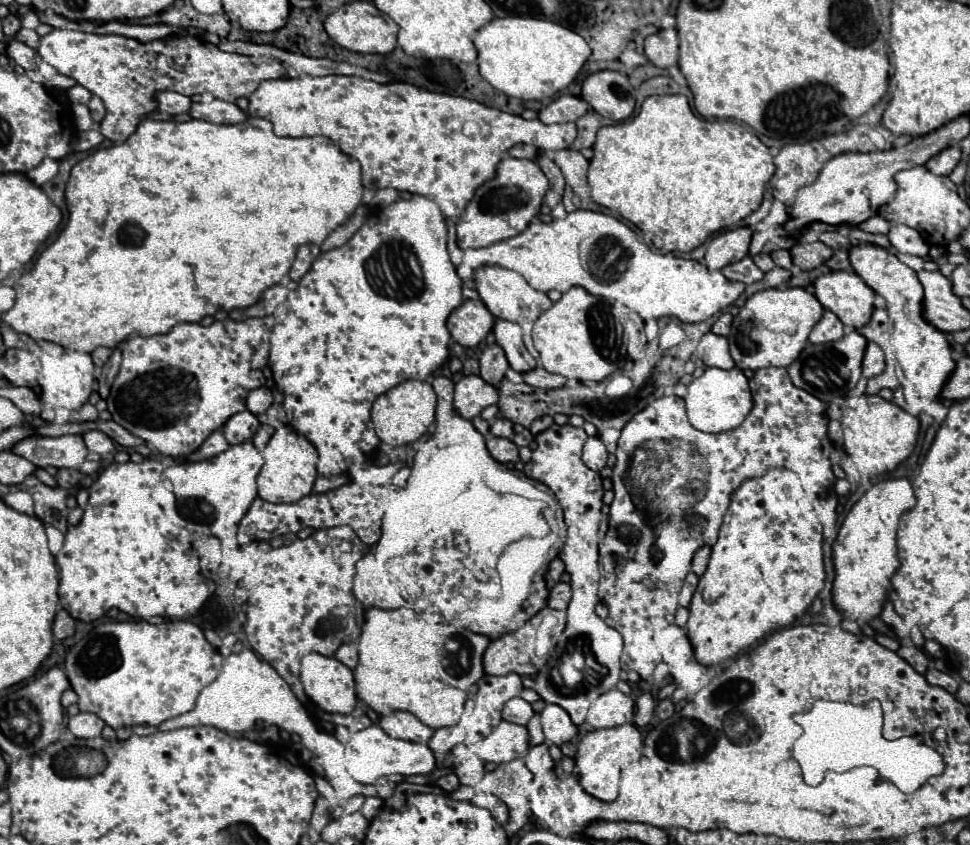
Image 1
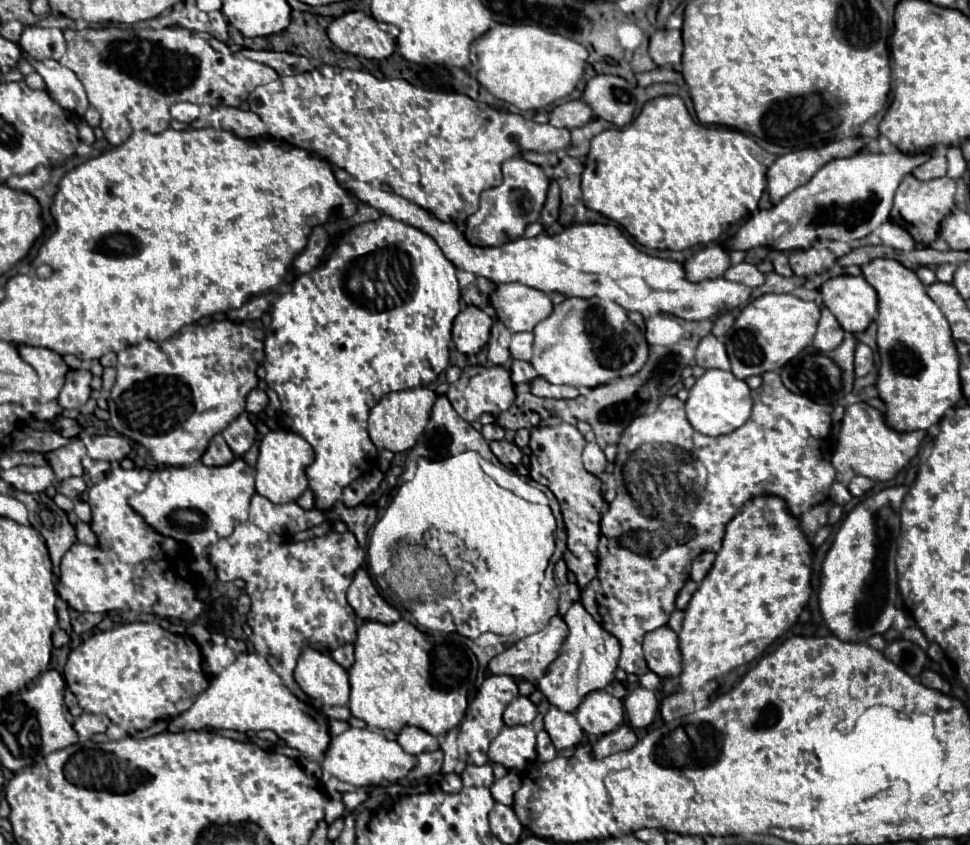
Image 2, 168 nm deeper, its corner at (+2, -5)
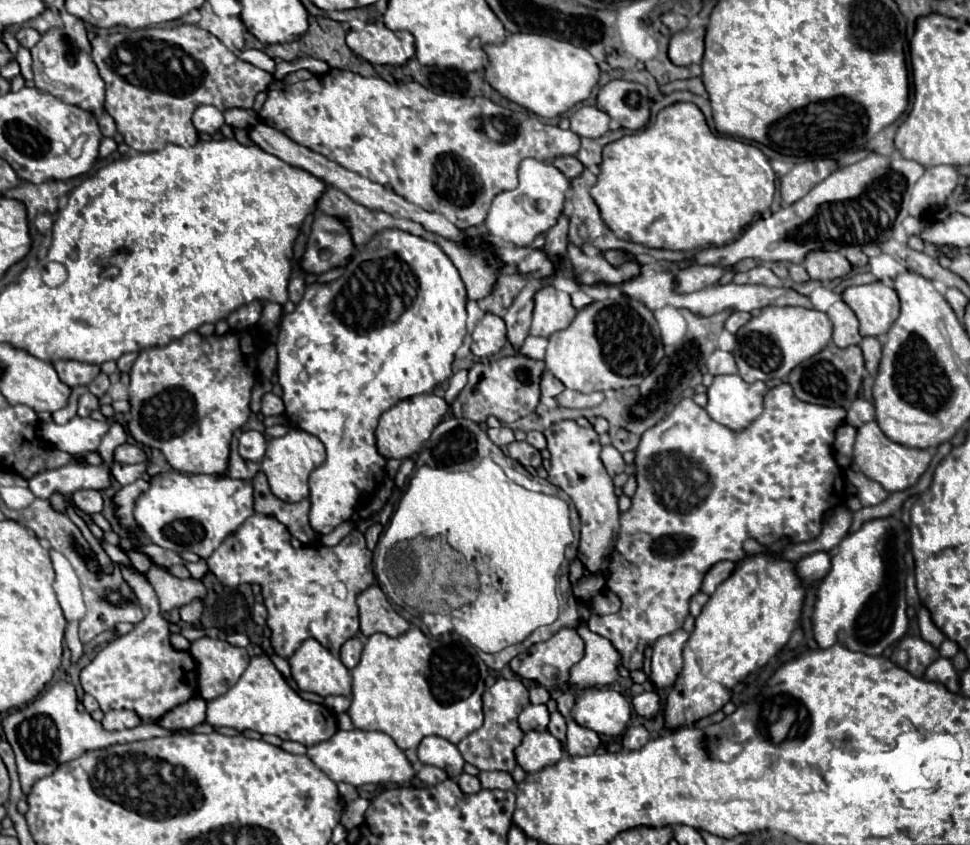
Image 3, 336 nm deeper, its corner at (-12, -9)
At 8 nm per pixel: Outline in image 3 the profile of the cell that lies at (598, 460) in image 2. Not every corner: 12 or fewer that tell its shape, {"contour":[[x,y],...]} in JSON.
{"contour":[[603,446],[601,460],[609,476],[625,470],[625,462],[619,450]]}

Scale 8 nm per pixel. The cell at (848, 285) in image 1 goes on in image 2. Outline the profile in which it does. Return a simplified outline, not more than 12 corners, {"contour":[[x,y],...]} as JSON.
{"contour":[[863,276],[829,278],[823,306],[849,334],[877,316]]}

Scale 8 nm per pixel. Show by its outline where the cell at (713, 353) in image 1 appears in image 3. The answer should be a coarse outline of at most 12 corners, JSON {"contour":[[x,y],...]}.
{"contour":[[715,350],[707,358],[711,376],[737,374],[733,354]]}

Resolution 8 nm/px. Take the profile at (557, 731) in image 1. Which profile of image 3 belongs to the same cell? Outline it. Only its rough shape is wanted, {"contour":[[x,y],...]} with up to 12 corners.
{"contour":[[567,720],[567,752],[593,754],[599,734]]}

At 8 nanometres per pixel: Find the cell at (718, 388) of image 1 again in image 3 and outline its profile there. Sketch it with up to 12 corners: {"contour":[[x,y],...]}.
{"contour":[[715,376],[707,414],[743,430],[763,412],[763,382]]}

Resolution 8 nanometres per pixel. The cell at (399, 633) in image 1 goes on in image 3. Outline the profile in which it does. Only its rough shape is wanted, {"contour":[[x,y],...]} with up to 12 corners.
{"contour":[[373,634],[351,670],[355,728],[401,750],[483,724],[475,648]]}

